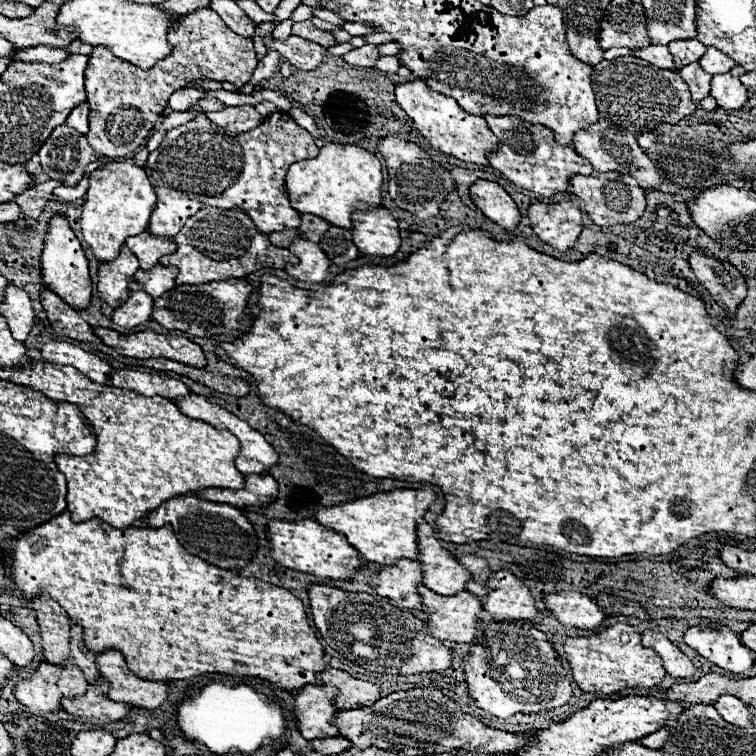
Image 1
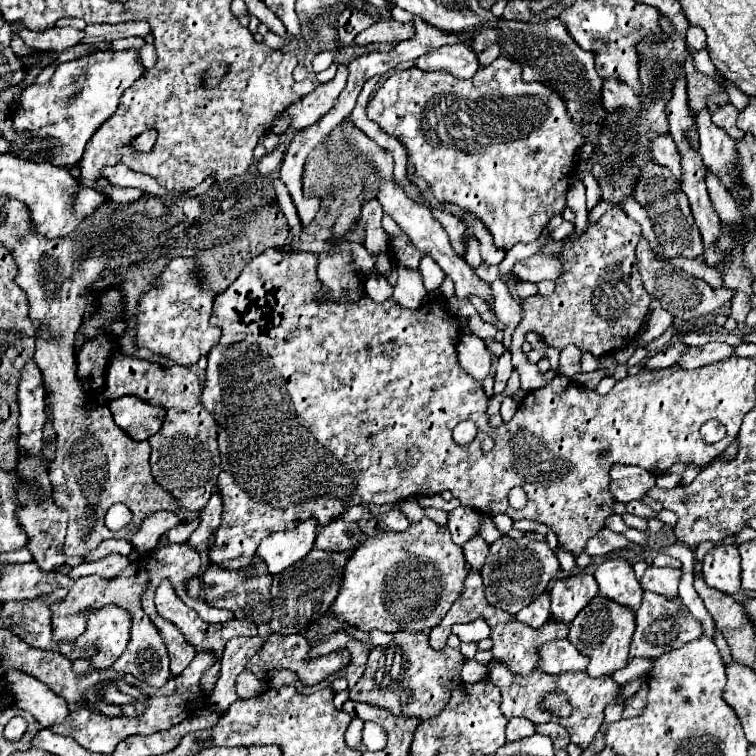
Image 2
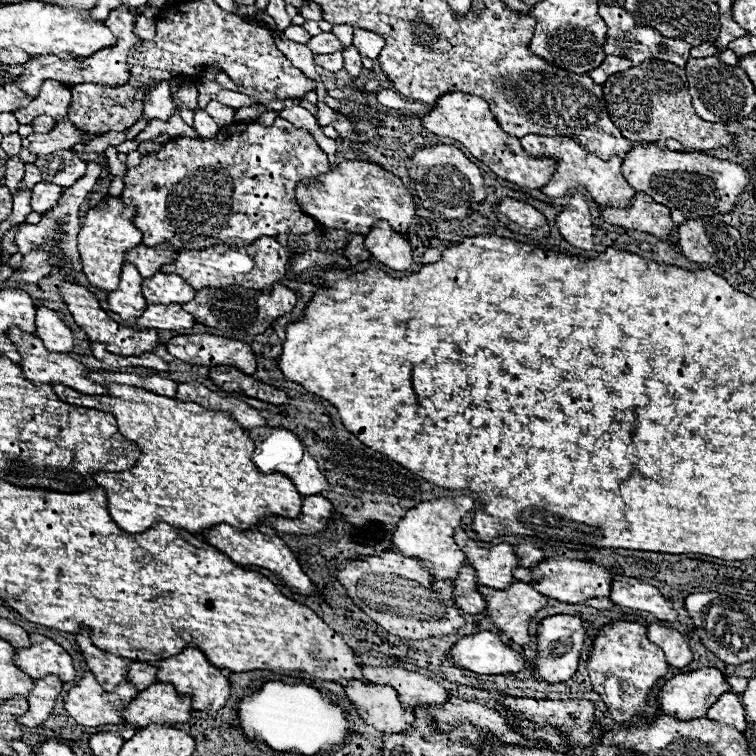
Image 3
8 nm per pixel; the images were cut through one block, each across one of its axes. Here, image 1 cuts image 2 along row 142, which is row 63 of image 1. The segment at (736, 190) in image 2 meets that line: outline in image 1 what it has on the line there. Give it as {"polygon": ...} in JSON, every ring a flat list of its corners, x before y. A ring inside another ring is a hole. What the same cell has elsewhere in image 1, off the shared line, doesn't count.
{"polygon":[[708,48,706,54,700,58,700,66,708,74,722,74,722,72,730,72,734,68,734,62,728,56,724,56,720,50]]}

